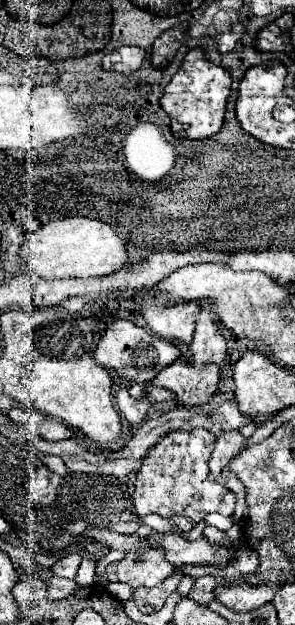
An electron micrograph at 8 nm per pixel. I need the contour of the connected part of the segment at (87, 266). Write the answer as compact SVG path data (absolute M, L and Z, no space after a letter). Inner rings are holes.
M61 217L41 225L37 231L27 233L23 241L23 257L27 265L45 279L67 279L67 277L101 277L115 273L129 263L129 249L125 239L117 235L105 221L89 217Z

